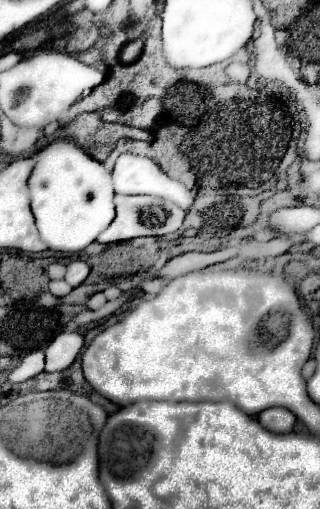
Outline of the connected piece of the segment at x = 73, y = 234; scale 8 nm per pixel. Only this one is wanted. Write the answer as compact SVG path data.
M56 140L40 152L40 164L36 164L36 172L32 172L30 192L32 192L32 212L36 216L40 238L50 250L80 252L88 244L92 244L98 238L98 234L104 232L108 224L114 220L112 174L70 140Z

